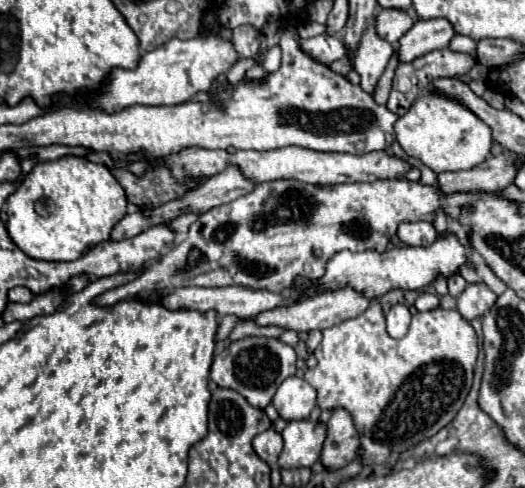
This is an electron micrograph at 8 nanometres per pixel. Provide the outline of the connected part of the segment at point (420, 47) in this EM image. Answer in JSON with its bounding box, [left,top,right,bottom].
[398,19,456,61]

